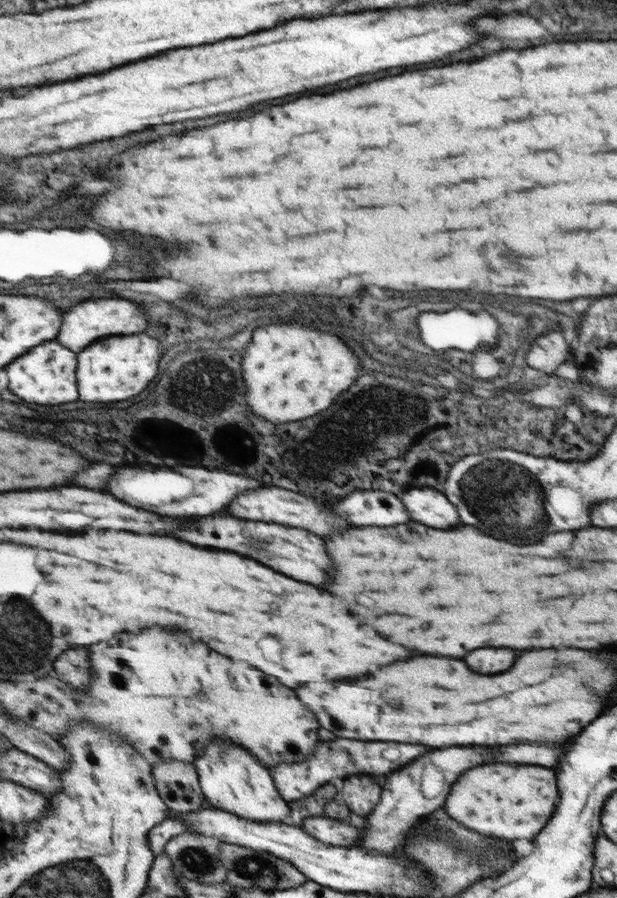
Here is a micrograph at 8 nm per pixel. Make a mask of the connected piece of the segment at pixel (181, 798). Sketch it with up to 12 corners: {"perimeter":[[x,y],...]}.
{"perimeter":[[165,759],[156,787],[175,812],[200,811],[207,797],[194,764]]}

